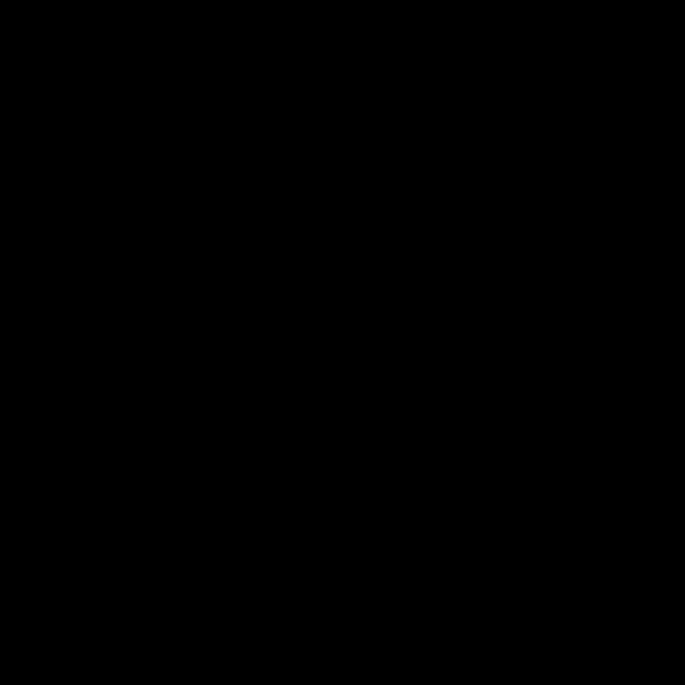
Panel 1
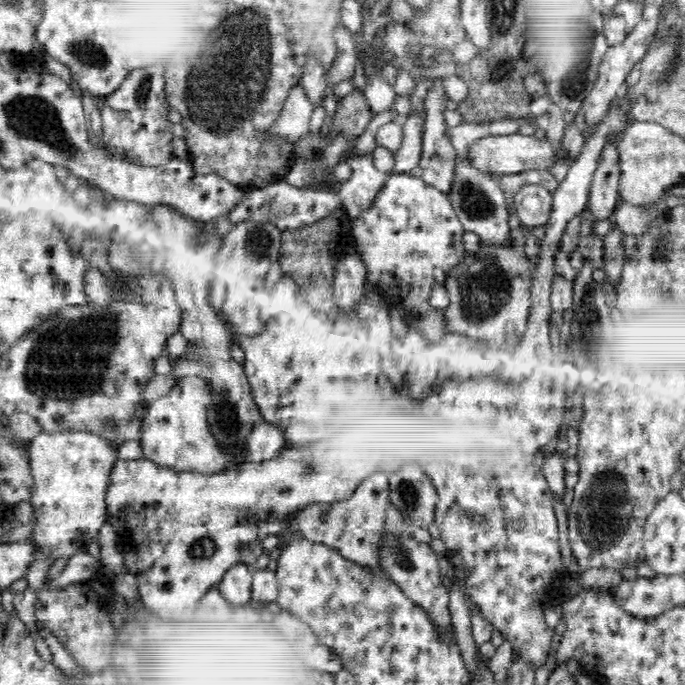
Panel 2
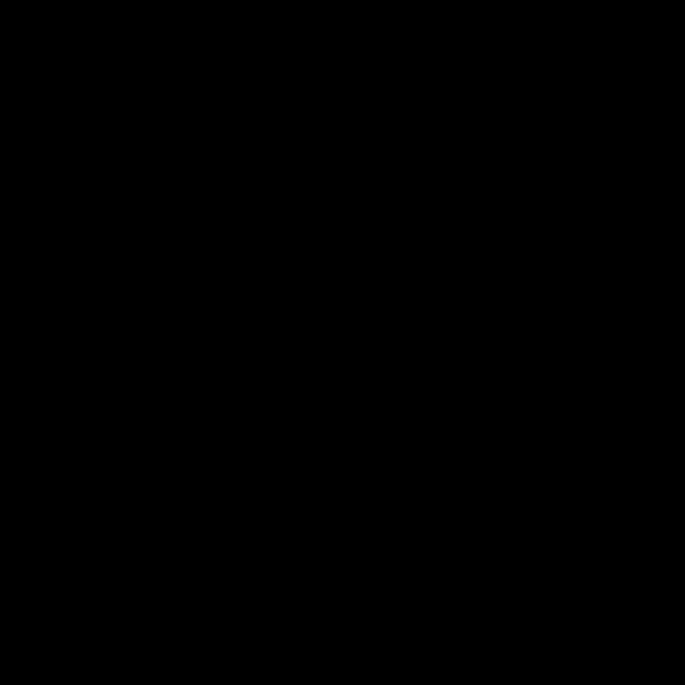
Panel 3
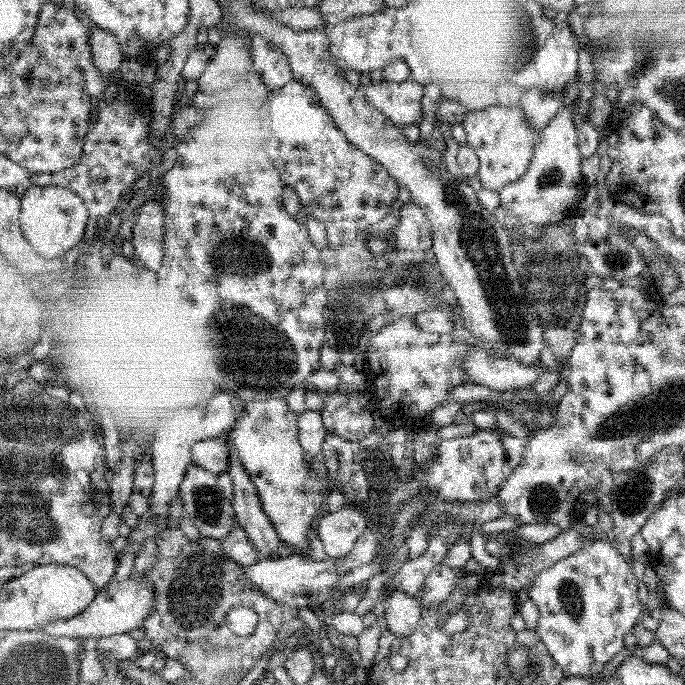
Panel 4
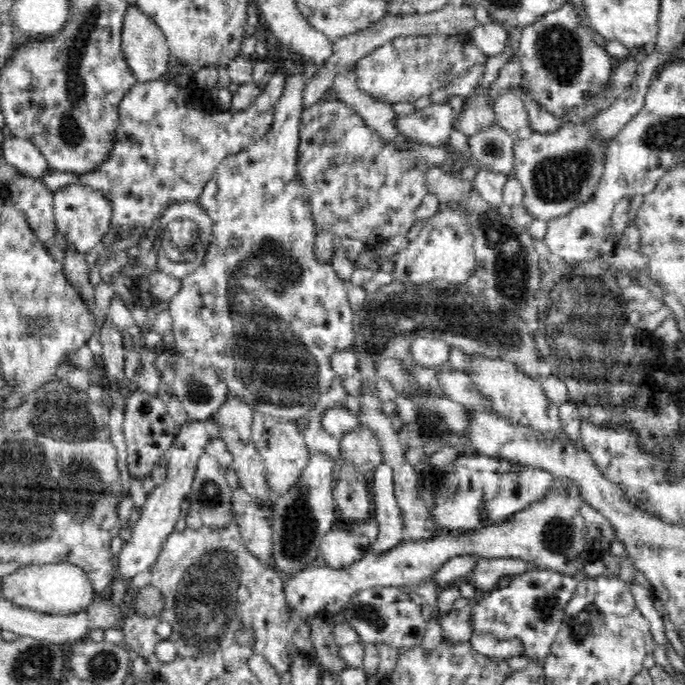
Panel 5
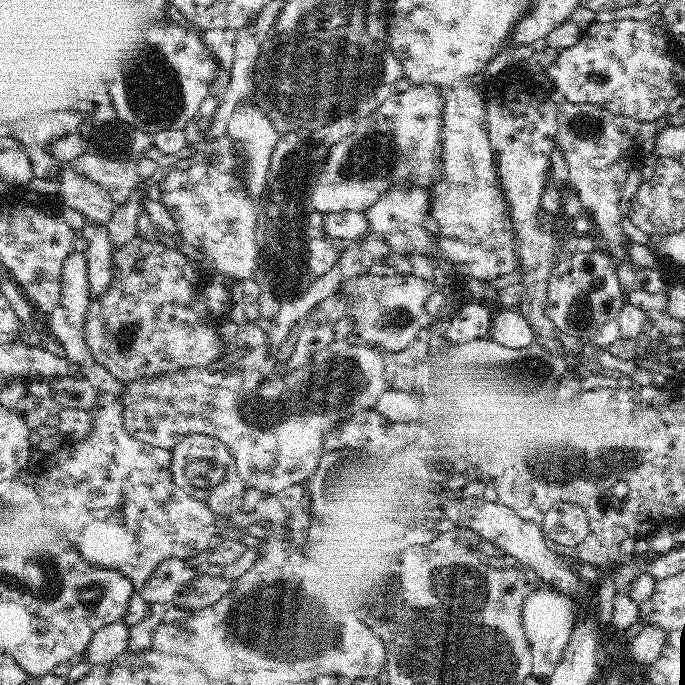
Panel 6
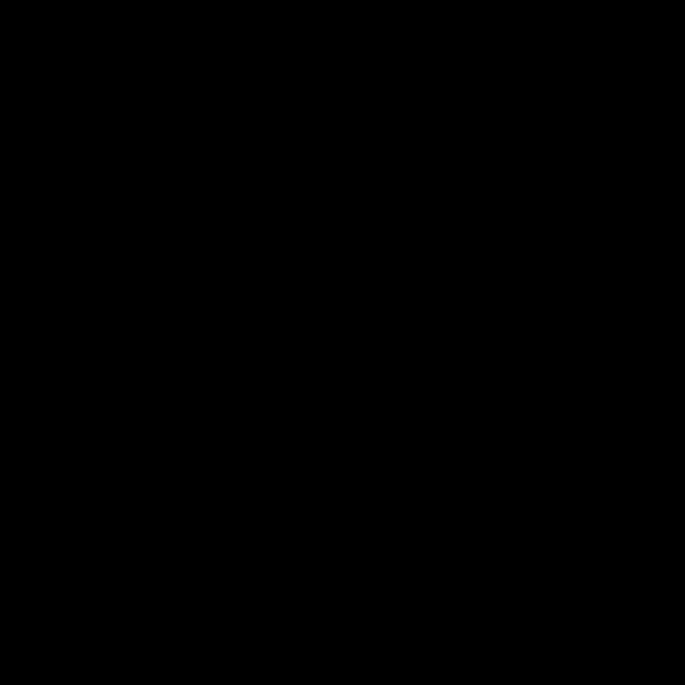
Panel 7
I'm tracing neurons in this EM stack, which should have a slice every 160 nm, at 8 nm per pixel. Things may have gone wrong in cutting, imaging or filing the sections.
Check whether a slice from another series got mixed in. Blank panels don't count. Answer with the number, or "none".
none

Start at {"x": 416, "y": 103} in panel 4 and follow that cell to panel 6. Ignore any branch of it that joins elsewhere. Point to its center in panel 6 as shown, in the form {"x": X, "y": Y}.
{"x": 97, "y": 256}

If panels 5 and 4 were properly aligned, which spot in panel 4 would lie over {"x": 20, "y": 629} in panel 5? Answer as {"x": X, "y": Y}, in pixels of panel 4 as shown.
{"x": 15, "y": 639}

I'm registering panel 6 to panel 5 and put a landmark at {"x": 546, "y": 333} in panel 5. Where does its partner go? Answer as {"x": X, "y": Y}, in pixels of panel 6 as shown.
{"x": 307, "y": 114}

